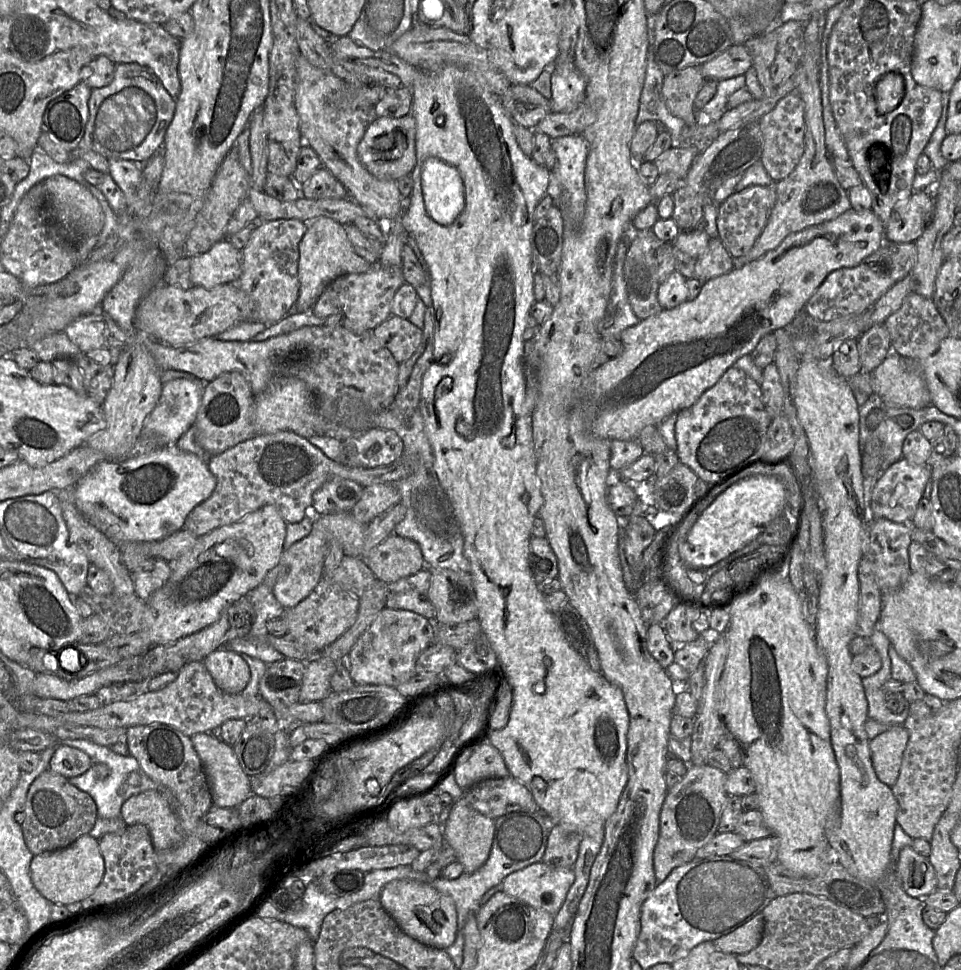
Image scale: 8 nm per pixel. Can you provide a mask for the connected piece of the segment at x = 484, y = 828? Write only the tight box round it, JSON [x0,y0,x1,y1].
[442,796,494,873]

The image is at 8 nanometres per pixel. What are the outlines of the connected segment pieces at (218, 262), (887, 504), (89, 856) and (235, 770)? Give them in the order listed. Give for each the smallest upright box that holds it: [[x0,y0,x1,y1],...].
[[190,239,242,288],[869,458,931,524],[30,834,104,905],[191,733,252,808]]

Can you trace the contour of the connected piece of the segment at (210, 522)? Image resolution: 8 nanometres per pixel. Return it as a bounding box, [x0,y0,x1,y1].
[183,431,412,537]

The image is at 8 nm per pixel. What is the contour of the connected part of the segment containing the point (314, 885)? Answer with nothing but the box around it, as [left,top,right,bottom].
[277,880,349,944]

